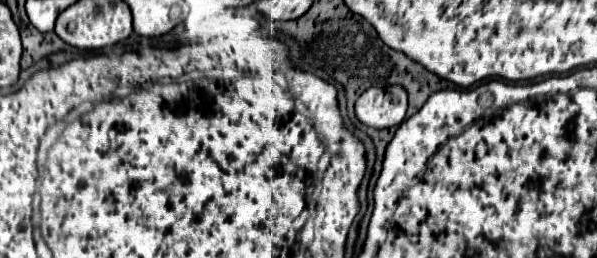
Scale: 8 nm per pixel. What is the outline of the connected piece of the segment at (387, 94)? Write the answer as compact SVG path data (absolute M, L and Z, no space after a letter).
M369 87L355 103L357 119L373 129L397 127L405 119L407 93L403 87Z

